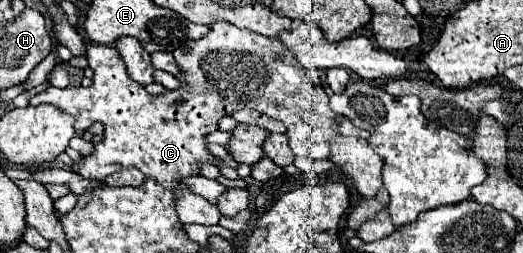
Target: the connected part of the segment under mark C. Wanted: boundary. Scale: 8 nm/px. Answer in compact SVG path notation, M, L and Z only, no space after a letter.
M216 22L216 24L210 24L208 28L210 28L210 32L206 36L202 36L200 40L186 42L172 52L176 64L180 66L180 74L176 76L180 82L180 88L176 88L176 90L168 90L158 96L148 94L144 90L144 86L134 84L134 80L130 80L126 76L126 66L122 64L122 58L118 56L118 52L112 50L112 46L94 46L94 44L86 42L88 62L90 62L90 68L94 70L92 86L88 86L88 88L84 88L84 86L46 88L44 92L30 98L30 106L52 104L52 106L64 110L74 116L74 120L76 120L74 128L82 130L82 132L86 132L94 122L104 124L104 142L94 146L96 148L94 154L82 158L80 166L74 166L82 178L104 180L106 176L120 172L124 168L138 168L146 178L154 178L156 184L160 184L162 188L166 188L174 194L176 216L182 224L214 226L214 224L218 224L218 220L222 216L218 206L208 202L202 196L193 194L182 180L188 176L198 176L202 160L208 160L212 164L220 162L218 158L214 158L212 154L206 152L204 136L216 130L218 120L222 116L226 116L226 114L230 116L242 108L252 108L260 114L276 118L286 126L286 136L288 136L292 154L308 156L312 160L328 158L330 136L340 136L340 134L348 136L350 134L350 136L366 138L368 132L356 128L350 120L346 120L346 116L338 116L330 110L328 96L322 88L320 72L306 72L306 68L298 68L298 64L294 64L294 56L290 56L290 52L286 52L286 48L282 48L280 40L268 38L268 36L262 36L262 34L256 34L250 30L242 30L228 22Z

